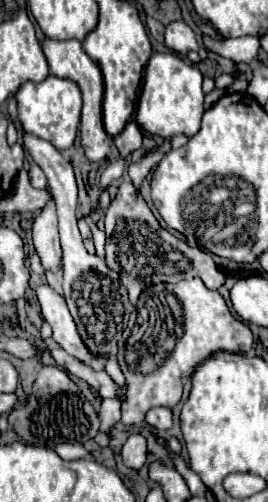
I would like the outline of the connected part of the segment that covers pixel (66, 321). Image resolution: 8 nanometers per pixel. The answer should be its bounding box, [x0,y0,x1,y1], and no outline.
[36,284,106,370]

